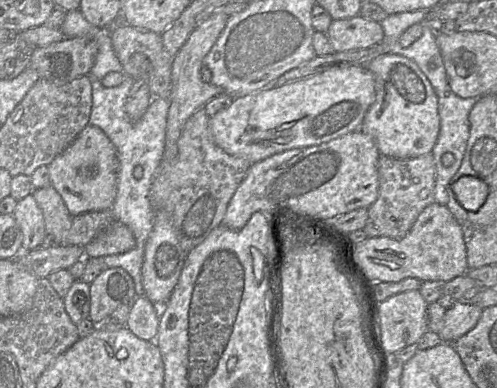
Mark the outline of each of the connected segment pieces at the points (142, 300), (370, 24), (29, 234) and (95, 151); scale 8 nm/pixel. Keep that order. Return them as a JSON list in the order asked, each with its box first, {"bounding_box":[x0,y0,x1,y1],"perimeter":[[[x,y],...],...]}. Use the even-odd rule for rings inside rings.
[{"bounding_box":[126,295,159,340],"perimeter":[[[144,295],[137,296],[130,307],[126,327],[142,340],[154,340],[159,326],[158,307]]]},{"bounding_box":[326,15,384,52],"perimeter":[[[360,15],[349,19],[333,20],[326,35],[334,52],[368,49],[380,44],[384,39],[381,24]]]},{"bounding_box":[13,193,46,251],"perimeter":[[[32,193],[17,202],[13,216],[22,233],[23,251],[32,251],[46,244],[43,212]]]},{"bounding_box":[48,124,117,216],"perimeter":[[[88,124],[75,140],[48,165],[50,185],[59,193],[72,216],[110,210],[117,194],[116,148],[99,128]]]}]

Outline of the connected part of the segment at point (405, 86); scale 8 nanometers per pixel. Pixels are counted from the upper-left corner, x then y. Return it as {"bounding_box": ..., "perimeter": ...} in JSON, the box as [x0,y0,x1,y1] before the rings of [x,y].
{"bounding_box":[358,54,440,159],"perimeter":[[[384,54],[366,67],[375,79],[376,98],[358,130],[375,141],[382,156],[410,159],[431,153],[440,131],[438,97],[417,64],[403,56]]]}

